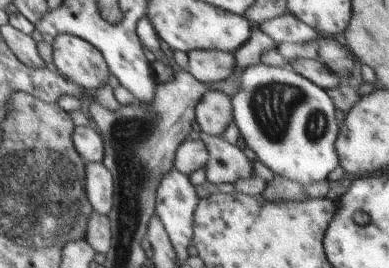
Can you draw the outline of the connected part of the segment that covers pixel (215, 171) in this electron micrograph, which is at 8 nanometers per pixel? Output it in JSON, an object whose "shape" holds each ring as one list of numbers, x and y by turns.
{"shape":[[203,132,200,139,208,148,209,160,206,163,206,180,213,184,234,184,236,180,251,178,254,175,252,162,237,147,225,139,212,137]]}

